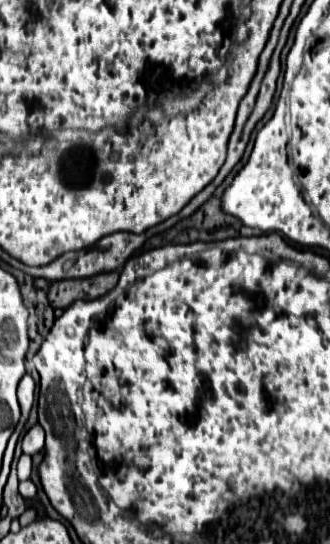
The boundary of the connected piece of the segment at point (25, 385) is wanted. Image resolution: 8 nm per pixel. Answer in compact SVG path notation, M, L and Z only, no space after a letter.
M26 374L20 384L18 384L18 402L20 402L20 408L22 408L22 418L20 422L26 424L28 420L28 414L32 410L32 404L34 404L34 390L36 390L36 382L30 374Z

